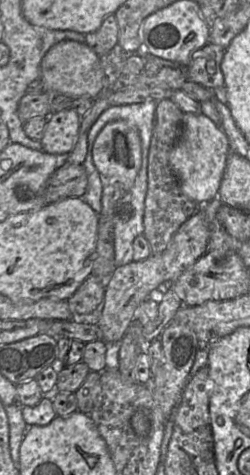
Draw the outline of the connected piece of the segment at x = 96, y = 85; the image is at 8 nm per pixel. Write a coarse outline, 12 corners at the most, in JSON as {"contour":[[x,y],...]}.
{"contour":[[62,40],[40,66],[52,95],[94,99],[105,90],[100,57]]}

